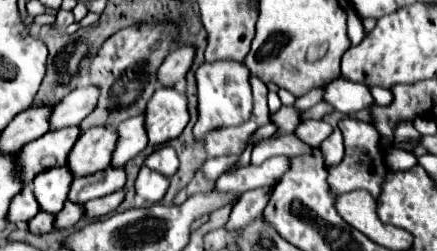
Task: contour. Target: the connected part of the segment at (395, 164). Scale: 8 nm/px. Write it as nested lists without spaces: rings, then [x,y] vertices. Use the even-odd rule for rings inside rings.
[[[391,148],[387,152],[387,166],[391,170],[407,170],[411,168],[413,164],[417,164],[417,158],[415,154],[407,152],[407,150],[401,150],[401,148]]]

